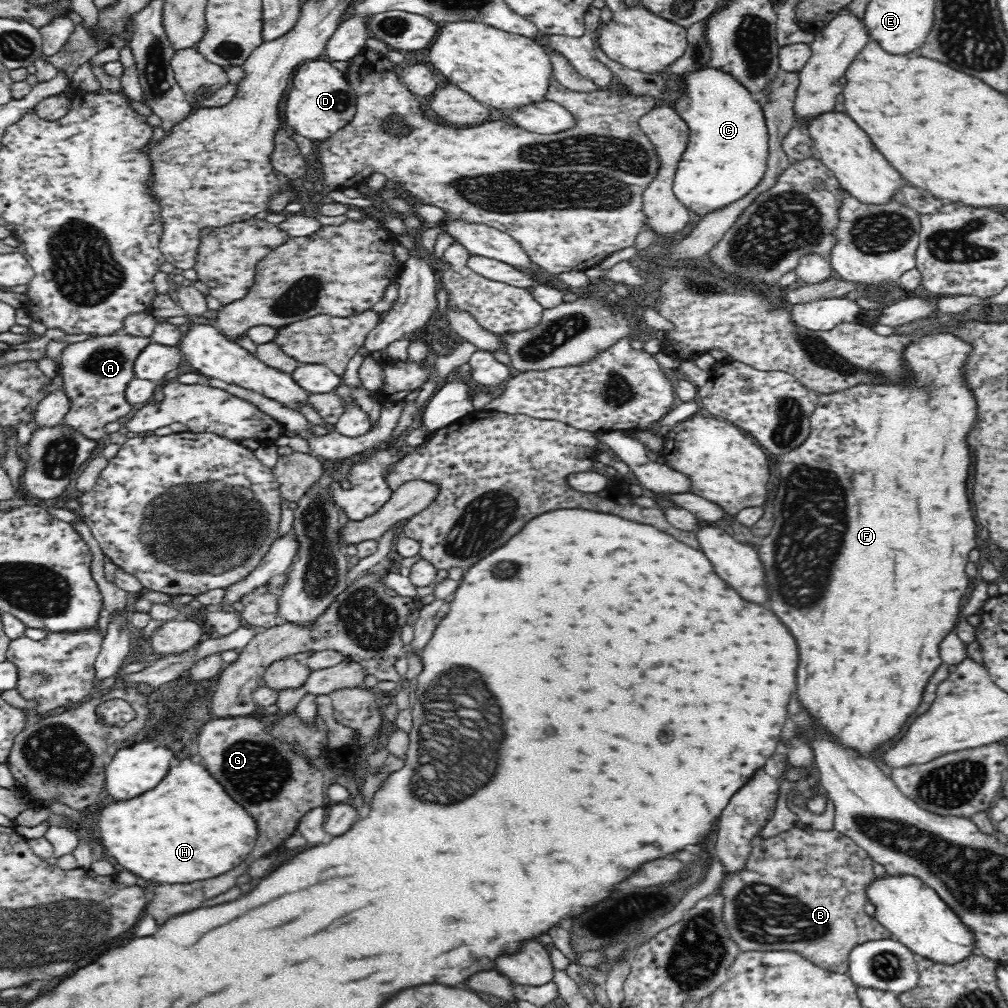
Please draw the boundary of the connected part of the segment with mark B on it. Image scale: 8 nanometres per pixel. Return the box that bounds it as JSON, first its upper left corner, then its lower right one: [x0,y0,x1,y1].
[721,826,892,974]

